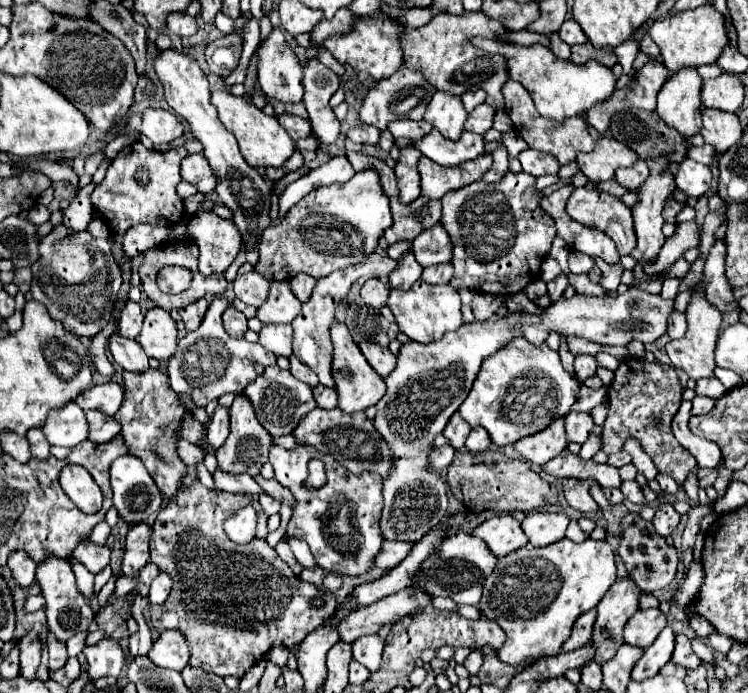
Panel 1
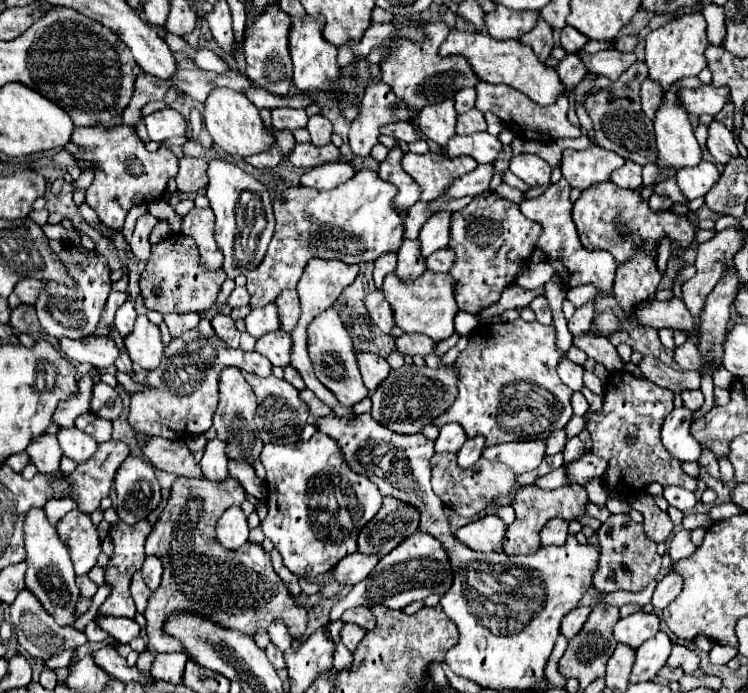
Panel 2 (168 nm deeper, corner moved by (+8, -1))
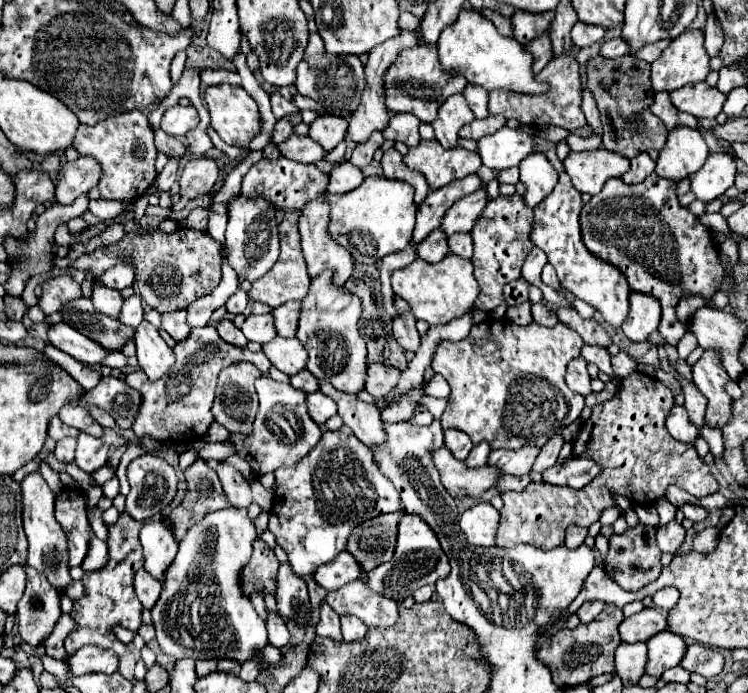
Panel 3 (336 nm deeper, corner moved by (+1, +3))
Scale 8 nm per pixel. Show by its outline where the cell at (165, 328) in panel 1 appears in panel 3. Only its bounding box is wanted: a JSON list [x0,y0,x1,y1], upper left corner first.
[134,321,174,381]

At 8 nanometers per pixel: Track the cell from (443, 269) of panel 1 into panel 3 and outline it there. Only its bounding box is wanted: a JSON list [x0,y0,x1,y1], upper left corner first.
[448,233,472,259]

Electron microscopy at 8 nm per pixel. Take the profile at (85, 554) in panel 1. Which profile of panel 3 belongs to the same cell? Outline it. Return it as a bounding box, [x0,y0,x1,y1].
[56,487,94,567]

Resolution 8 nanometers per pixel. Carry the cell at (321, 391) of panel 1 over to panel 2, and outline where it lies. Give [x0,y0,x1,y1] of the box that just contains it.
[299,389,331,417]

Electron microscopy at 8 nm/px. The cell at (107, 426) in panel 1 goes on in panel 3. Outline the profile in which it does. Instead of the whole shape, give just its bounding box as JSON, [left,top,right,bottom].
[58,405,104,437]

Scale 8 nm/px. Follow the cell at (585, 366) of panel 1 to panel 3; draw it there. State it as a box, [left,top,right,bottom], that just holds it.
[566,357,592,395]

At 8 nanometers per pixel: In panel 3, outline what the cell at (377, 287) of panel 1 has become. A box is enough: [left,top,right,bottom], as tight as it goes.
[392,313,420,353]

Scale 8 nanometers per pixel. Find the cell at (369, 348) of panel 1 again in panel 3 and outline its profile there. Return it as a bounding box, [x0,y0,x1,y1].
[364,363,400,399]

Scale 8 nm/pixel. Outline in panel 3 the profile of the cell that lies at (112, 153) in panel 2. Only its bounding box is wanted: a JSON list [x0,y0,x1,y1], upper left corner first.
[74,111,156,201]

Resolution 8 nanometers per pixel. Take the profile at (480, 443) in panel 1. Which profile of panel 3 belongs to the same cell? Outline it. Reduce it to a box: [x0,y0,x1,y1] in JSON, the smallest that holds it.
[464,443,490,467]

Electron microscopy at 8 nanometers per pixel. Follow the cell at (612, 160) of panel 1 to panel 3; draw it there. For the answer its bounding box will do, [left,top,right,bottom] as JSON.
[564,147,630,195]

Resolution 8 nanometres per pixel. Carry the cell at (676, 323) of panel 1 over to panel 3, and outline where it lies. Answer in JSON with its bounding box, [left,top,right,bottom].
[580,175,726,347]

